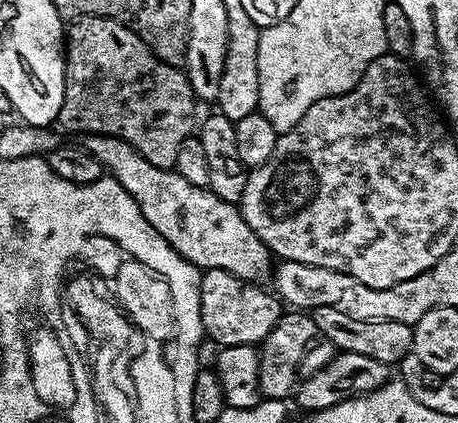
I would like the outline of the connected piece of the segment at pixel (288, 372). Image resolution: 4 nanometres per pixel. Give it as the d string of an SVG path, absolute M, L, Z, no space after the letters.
M289 310L281 317L281 321L267 334L267 338L262 340L259 345L261 357L259 358L259 386L261 394L265 400L285 400L294 395L299 381L311 378L315 370L323 370L327 362L332 360L335 355L335 349L331 341L325 337L323 330L315 326L312 315L306 314L301 310Z

